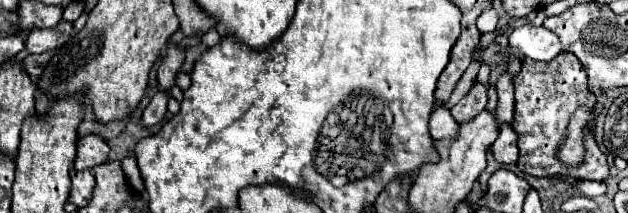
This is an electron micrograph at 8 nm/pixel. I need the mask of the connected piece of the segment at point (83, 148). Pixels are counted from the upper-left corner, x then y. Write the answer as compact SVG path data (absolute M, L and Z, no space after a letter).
M85 135L77 141L77 157L75 157L75 169L93 169L107 161L109 145L99 135Z

